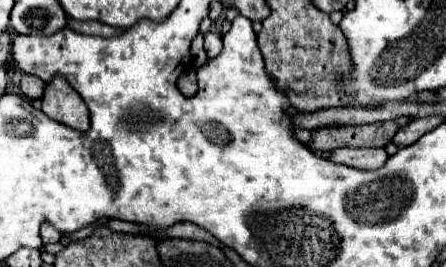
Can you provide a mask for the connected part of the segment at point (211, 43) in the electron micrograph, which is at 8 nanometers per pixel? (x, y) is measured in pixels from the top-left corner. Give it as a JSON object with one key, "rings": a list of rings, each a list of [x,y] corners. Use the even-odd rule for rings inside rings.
{"rings":[[[209,31],[207,35],[205,35],[205,51],[207,51],[207,57],[209,59],[213,59],[213,57],[217,57],[219,55],[219,51],[221,51],[221,37],[217,35],[217,33],[213,33],[213,31]]]}

